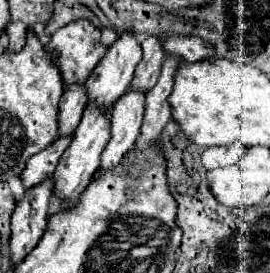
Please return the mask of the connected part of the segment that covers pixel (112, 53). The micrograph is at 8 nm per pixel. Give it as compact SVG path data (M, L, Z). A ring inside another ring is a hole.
M119 31L119 37L109 45L107 55L85 81L89 101L111 107L131 85L133 71L141 61L141 43L133 31Z

